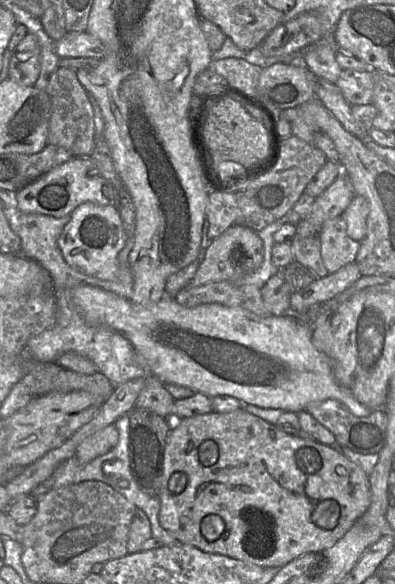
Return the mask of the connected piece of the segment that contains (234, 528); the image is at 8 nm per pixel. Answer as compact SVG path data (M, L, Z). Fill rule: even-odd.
M243 408L232 412L210 412L184 419L172 420L164 449L161 486L158 493L160 525L181 544L213 554L220 554L263 568L283 567L306 553L322 553L332 547L349 531L352 525L368 510L371 504L369 476L365 471L345 456L340 448L329 446L315 439L303 439L288 434L260 417L250 414Z

